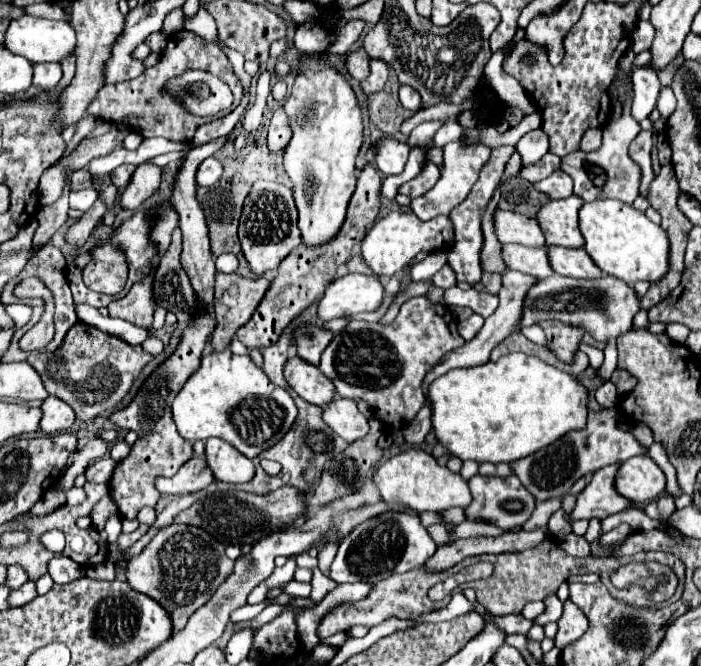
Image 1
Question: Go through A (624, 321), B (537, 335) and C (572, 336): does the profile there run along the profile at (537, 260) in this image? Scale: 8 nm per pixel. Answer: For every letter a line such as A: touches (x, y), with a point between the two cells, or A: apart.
A: touches (546, 277)
B: apart
C: apart

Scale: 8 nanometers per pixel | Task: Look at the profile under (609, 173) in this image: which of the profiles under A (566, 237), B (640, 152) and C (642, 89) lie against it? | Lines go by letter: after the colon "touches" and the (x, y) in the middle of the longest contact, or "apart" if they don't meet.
A: touches (579, 197)
B: touches (638, 166)
C: touches (633, 116)

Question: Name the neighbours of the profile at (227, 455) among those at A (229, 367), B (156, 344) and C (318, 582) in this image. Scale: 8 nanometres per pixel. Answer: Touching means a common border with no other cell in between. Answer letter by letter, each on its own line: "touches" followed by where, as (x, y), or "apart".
A: touches (230, 446)
B: apart
C: apart

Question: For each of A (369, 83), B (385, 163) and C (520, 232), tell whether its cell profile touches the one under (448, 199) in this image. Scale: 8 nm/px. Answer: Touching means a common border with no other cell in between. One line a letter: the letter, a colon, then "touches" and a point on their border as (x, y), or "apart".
A: apart
B: apart
C: apart

